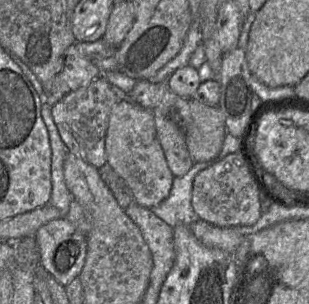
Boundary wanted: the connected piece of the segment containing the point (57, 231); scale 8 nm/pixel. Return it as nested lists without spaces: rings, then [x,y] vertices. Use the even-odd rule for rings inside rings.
[[[65,218],[51,220],[34,234],[46,272],[66,287],[78,277],[87,254],[87,236]]]

